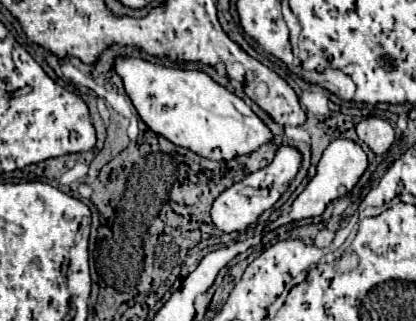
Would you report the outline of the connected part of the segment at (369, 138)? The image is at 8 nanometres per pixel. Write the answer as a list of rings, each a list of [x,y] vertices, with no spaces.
[[[368,117],[364,121],[358,123],[356,127],[358,137],[376,153],[382,155],[390,149],[390,145],[394,143],[394,129],[390,127],[390,123],[378,119],[378,117]]]

